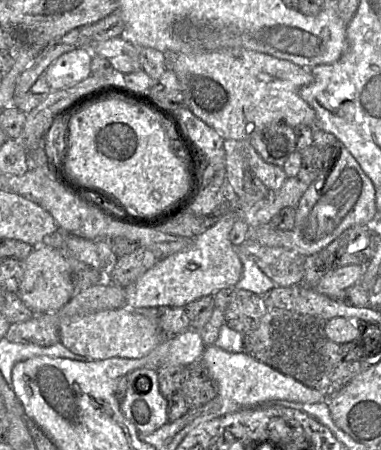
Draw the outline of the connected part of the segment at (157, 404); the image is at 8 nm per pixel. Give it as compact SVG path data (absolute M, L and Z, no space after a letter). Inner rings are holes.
M140 368L126 376L128 385L120 409L139 433L153 433L168 422L168 399L160 392L157 371Z

